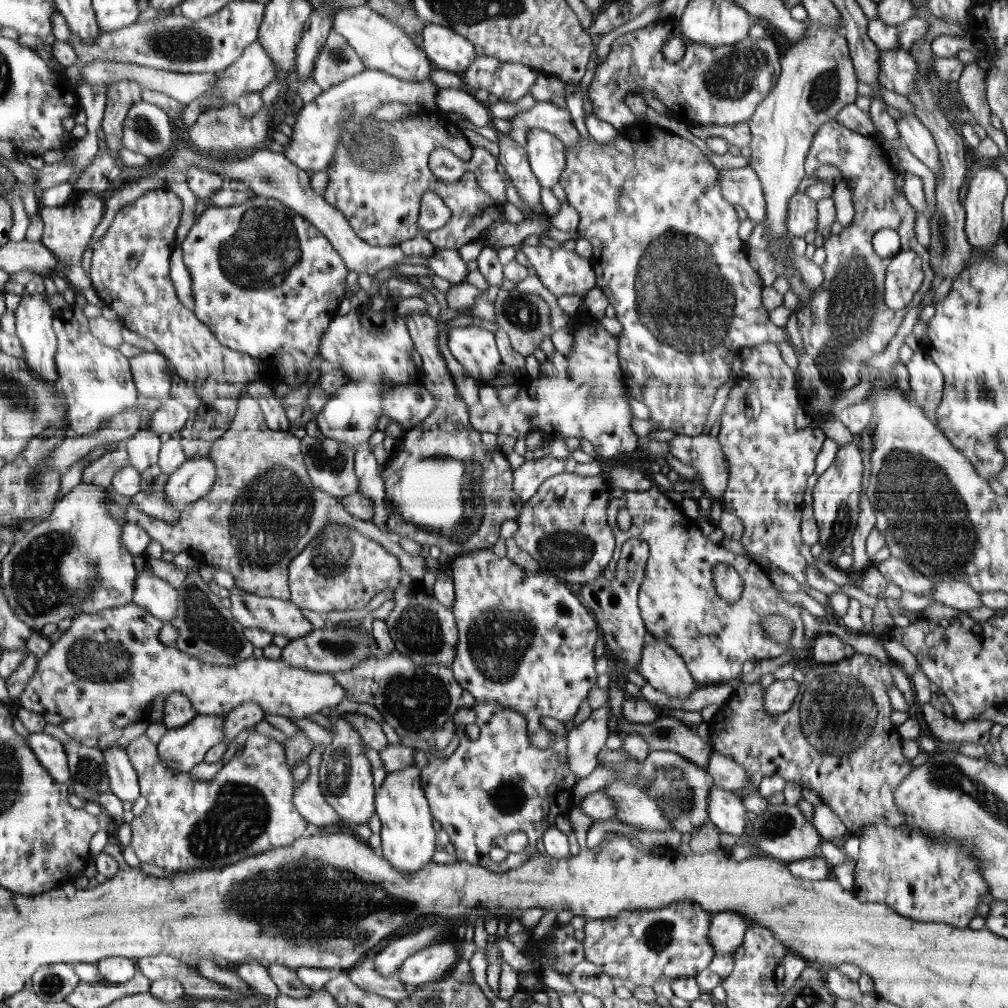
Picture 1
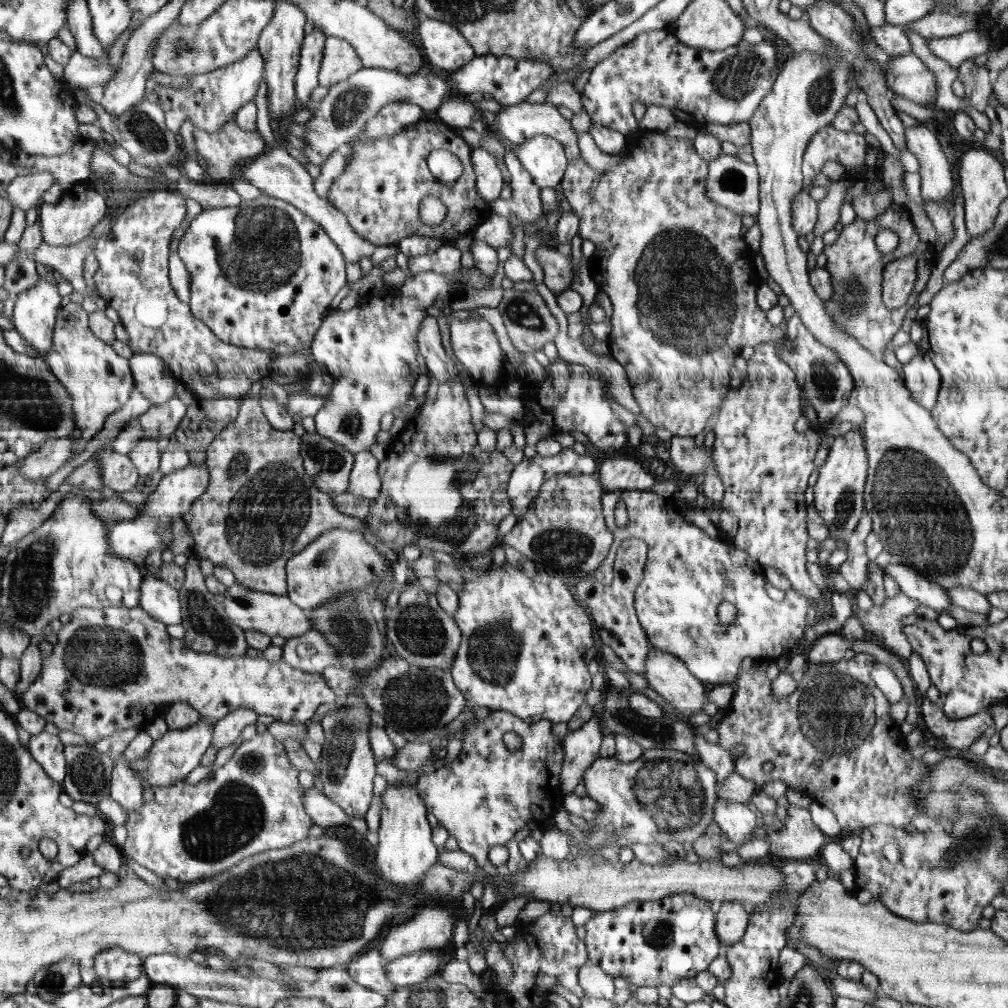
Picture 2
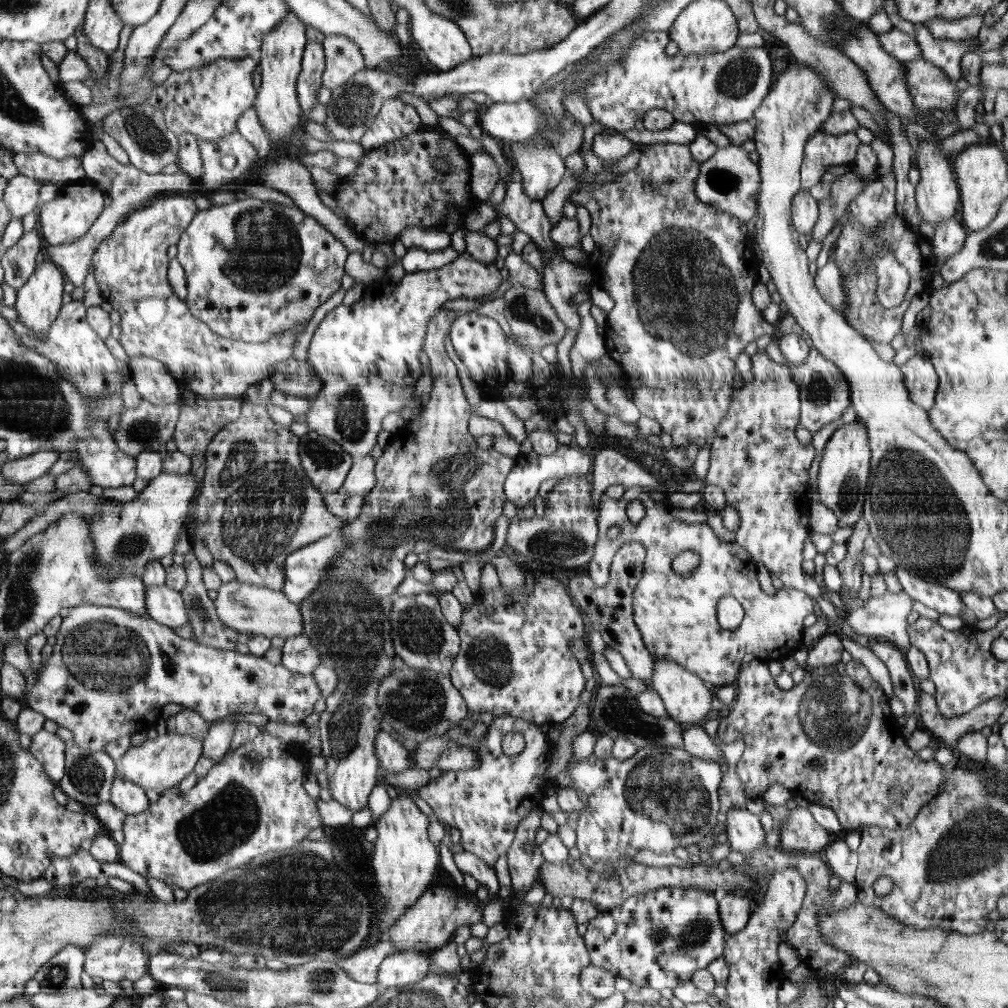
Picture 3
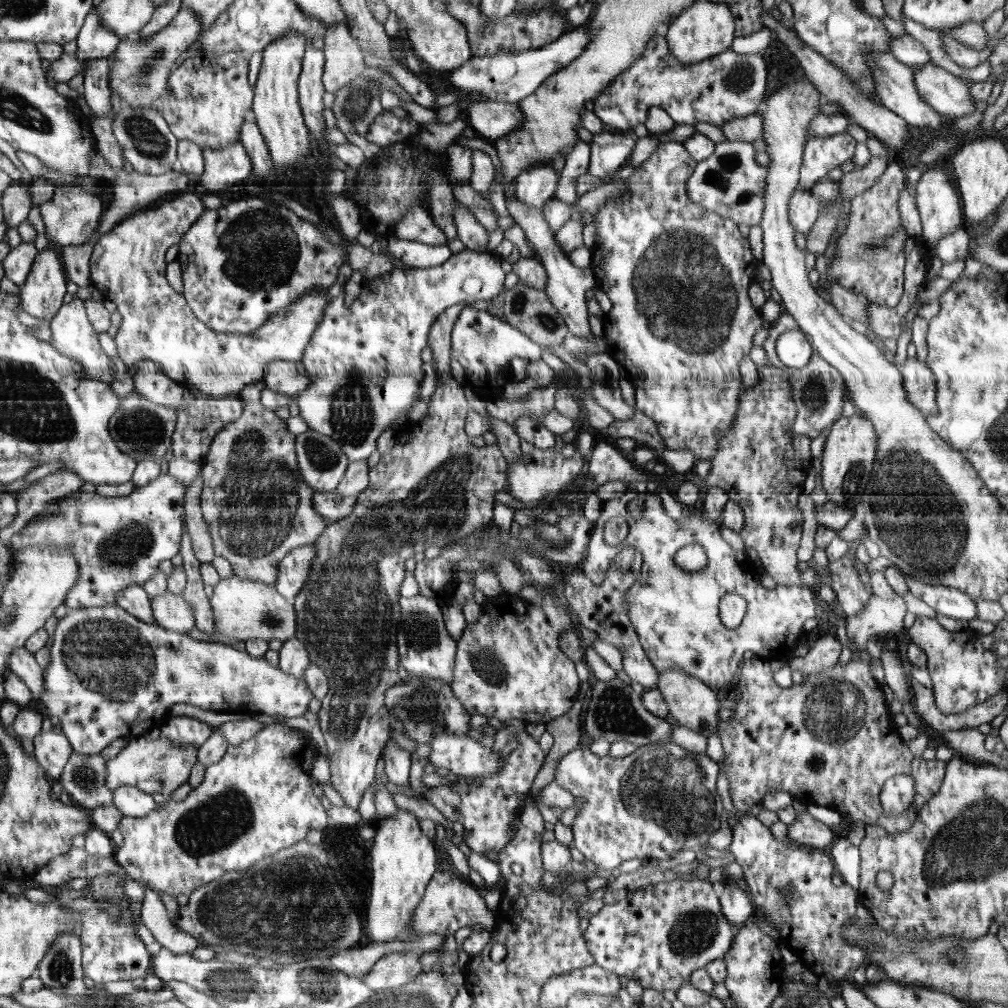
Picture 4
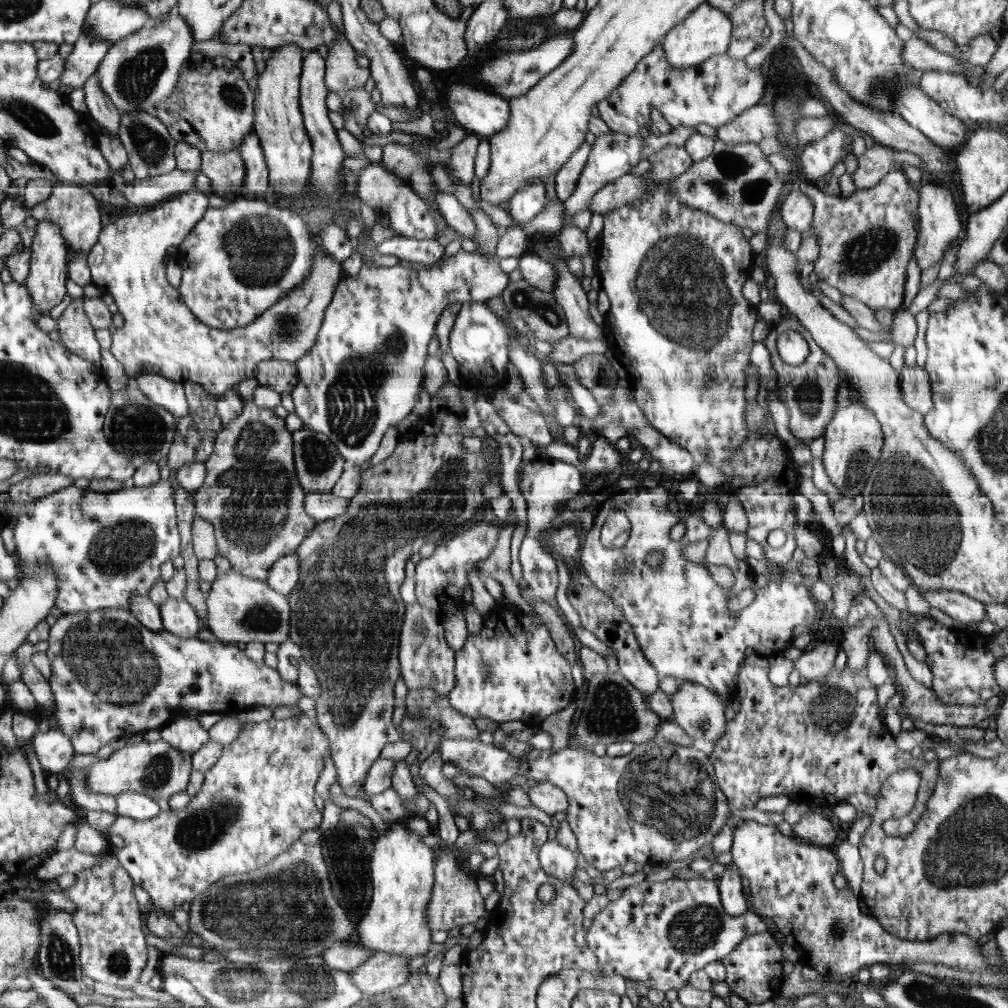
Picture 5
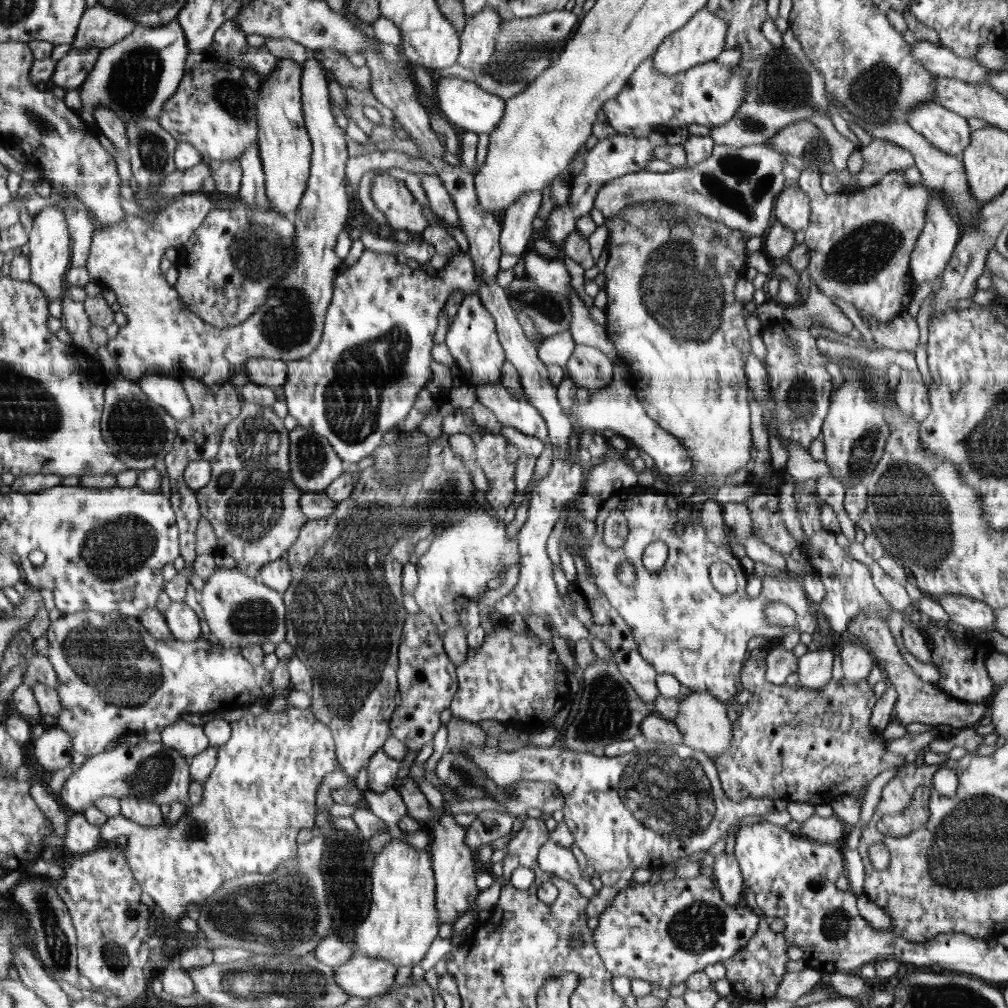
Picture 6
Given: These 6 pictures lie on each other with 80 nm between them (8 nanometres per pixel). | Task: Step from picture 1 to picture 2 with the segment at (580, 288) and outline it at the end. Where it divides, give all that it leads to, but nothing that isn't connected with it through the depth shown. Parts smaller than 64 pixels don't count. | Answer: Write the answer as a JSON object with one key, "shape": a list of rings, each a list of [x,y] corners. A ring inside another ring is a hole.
{"shape":[[[542,244],[535,251],[535,258],[544,270],[544,284],[553,294],[571,288],[574,278],[572,255],[565,256],[555,246]]]}

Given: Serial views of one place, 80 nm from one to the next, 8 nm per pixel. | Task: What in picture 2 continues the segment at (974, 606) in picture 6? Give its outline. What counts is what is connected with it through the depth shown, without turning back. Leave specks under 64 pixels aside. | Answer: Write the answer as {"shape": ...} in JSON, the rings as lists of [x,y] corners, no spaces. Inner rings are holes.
{"shape":[[[890,562],[882,572],[898,584],[901,593],[917,600],[920,605],[933,608],[938,613],[946,613],[947,608],[950,608],[951,600],[944,587],[927,580],[916,570],[904,564]]]}

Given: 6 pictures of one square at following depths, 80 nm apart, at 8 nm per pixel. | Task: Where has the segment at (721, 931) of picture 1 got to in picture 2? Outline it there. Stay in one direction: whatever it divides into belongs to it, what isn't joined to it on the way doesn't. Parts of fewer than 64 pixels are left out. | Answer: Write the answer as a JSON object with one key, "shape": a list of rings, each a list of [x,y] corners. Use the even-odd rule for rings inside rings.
{"shape":[[[724,901],[717,909],[716,934],[723,946],[738,942],[743,937],[751,912],[740,901]]]}

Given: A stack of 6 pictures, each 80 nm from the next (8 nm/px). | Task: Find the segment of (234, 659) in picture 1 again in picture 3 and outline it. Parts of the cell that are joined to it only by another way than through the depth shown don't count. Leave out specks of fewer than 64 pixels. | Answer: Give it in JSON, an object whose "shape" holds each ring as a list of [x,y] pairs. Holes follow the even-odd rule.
{"shape":[[[191,550],[184,555],[183,568],[186,572],[187,582],[184,589],[180,591],[183,601],[187,603],[187,610],[189,617],[189,626],[192,628],[195,636],[194,642],[196,644],[204,644],[210,648],[218,648],[218,650],[232,650],[236,651],[236,643],[239,640],[239,632],[224,624],[216,612],[214,601],[208,597],[207,589],[203,582],[203,567],[197,560],[195,553]]]}

